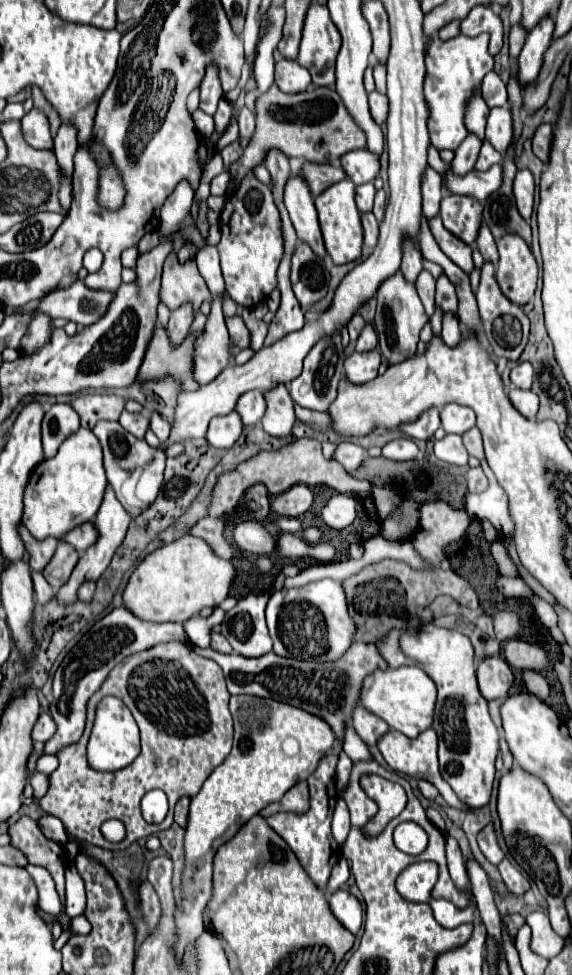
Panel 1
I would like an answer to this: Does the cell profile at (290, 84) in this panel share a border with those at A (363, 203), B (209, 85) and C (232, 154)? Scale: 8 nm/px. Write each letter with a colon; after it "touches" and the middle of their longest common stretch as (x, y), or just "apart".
A: apart
B: apart
C: apart

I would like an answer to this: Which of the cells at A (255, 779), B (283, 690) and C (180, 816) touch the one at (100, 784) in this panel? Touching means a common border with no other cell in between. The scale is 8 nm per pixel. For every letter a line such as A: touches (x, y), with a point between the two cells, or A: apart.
A: touches (227, 754)
B: touches (217, 665)
C: touches (176, 803)

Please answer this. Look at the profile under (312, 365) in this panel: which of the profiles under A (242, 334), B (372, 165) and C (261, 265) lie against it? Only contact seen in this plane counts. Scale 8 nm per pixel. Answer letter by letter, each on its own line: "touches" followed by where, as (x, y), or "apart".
A: apart
B: apart
C: apart

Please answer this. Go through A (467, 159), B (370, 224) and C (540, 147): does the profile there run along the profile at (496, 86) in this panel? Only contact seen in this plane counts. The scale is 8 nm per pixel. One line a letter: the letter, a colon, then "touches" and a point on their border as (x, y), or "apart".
A: apart
B: apart
C: apart

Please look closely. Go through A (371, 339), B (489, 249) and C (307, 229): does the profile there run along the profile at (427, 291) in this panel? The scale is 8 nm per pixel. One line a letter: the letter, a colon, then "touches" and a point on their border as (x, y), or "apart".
A: apart
B: apart
C: apart

